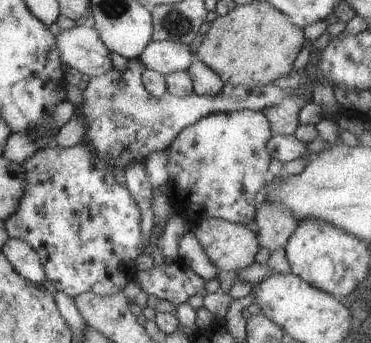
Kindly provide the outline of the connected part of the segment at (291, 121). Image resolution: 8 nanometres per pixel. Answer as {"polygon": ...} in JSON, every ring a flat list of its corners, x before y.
{"polygon":[[293,94,291,98,285,98,283,102,275,104,275,106,267,106,261,112,267,118,273,135,293,136,296,128,300,124,298,114,301,108,305,106,309,100,301,98,297,94]]}

